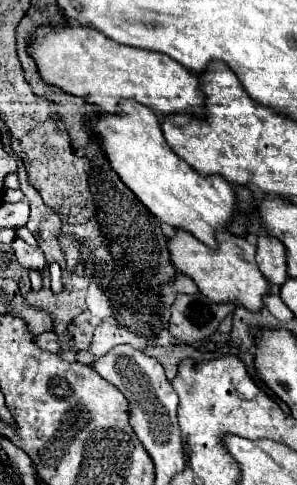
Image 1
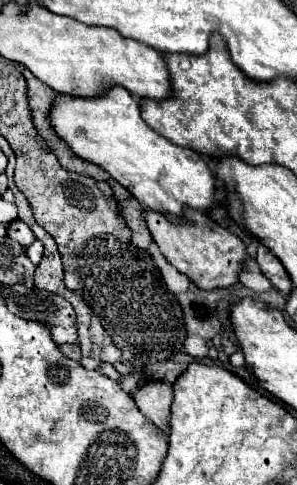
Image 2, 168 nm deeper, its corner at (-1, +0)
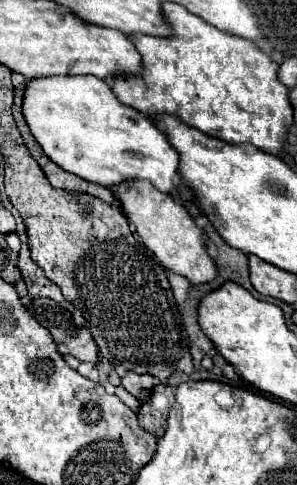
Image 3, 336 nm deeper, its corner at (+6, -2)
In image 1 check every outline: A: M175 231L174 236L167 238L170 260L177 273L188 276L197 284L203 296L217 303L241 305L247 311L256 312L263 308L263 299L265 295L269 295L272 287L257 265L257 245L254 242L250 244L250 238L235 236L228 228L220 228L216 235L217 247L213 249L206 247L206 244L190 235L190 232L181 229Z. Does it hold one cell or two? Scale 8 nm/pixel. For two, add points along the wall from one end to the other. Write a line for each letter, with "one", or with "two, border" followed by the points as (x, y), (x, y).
A: one

